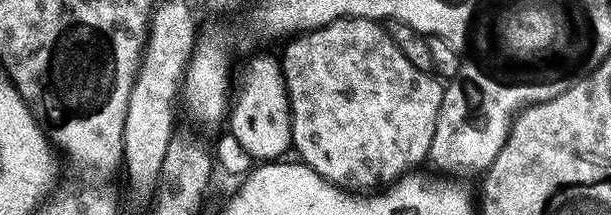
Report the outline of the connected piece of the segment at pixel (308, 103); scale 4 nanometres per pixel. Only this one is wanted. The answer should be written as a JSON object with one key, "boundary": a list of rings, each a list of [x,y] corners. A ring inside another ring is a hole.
{"boundary":[[[345,16],[342,20],[334,20],[325,26],[304,32],[286,41],[287,49],[281,55],[283,65],[283,81],[287,84],[287,98],[291,103],[291,146],[296,156],[308,168],[313,169],[321,178],[338,188],[348,190],[379,190],[388,184],[395,183],[401,176],[412,171],[414,164],[424,163],[430,154],[430,143],[441,109],[444,85],[431,72],[422,72],[401,54],[401,50],[387,33],[386,27],[378,20],[367,20],[363,16]]]}

